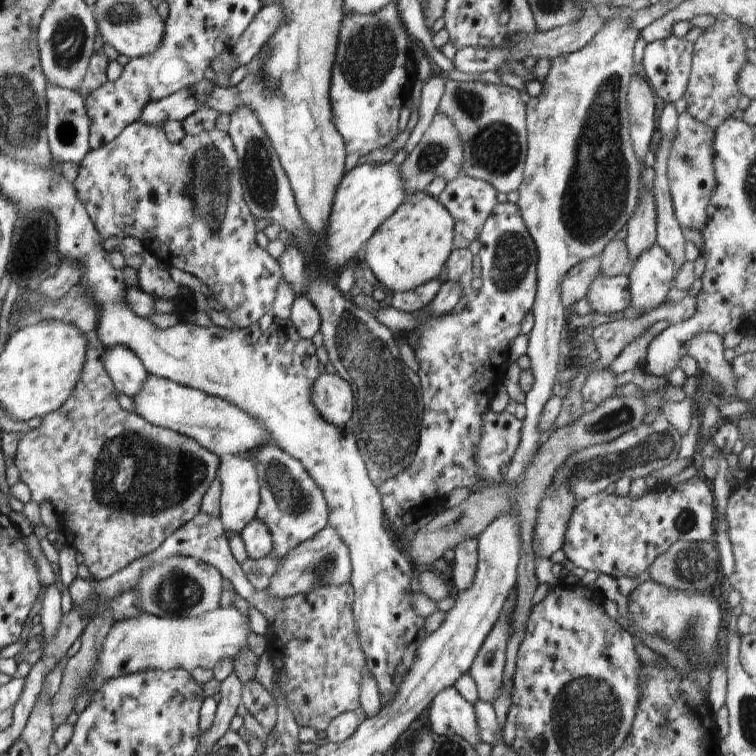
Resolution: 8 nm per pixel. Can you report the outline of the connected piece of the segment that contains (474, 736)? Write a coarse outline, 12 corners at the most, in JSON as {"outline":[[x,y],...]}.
{"outline":[[452,686],[428,708],[434,735],[480,742],[472,705]]}

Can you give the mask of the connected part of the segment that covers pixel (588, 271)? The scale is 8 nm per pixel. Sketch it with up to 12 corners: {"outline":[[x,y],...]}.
{"outline":[[599,257],[567,272],[560,287],[566,310],[586,296],[601,270]]}

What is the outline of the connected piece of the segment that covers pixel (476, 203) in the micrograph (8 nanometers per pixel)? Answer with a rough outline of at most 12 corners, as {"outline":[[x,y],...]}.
{"outline":[[462,173],[437,198],[466,249],[498,204],[497,190]]}

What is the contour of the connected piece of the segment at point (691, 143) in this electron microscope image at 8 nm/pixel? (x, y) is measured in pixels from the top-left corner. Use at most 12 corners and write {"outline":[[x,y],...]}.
{"outline":[[678,115],[667,160],[676,220],[702,232],[715,129]]}

